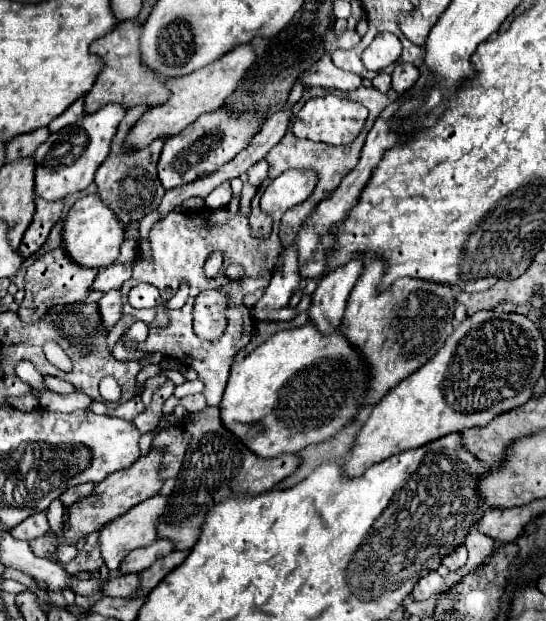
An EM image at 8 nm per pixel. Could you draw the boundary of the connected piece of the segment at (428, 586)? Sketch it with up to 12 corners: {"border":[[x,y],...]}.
{"border":[[438,571],[426,573],[412,589],[418,601],[434,599],[448,587]]}

